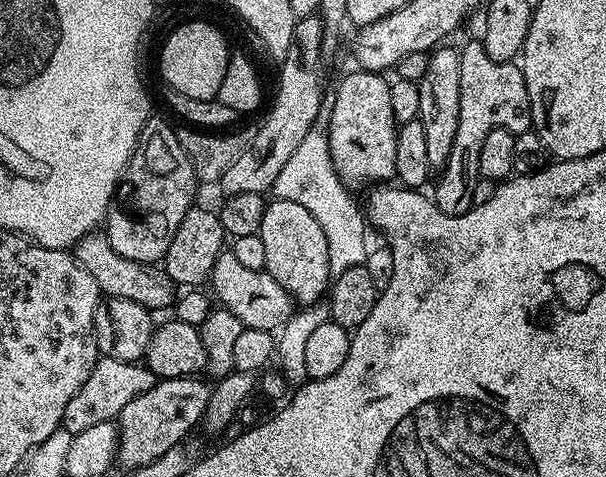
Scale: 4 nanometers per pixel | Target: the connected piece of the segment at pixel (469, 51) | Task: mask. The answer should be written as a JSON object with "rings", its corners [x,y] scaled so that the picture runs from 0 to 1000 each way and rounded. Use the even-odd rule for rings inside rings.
{"rings":[[[784,82],[757,103],[761,124],[761,249],[754,249],[754,285],[736,346],[729,348],[718,388],[718,432],[734,451],[767,451],[781,430],[781,396],[790,367],[794,300],[807,275],[832,260],[830,245],[871,243],[876,218],[866,182],[861,143],[840,128],[815,128],[797,103],[795,84]]]}

